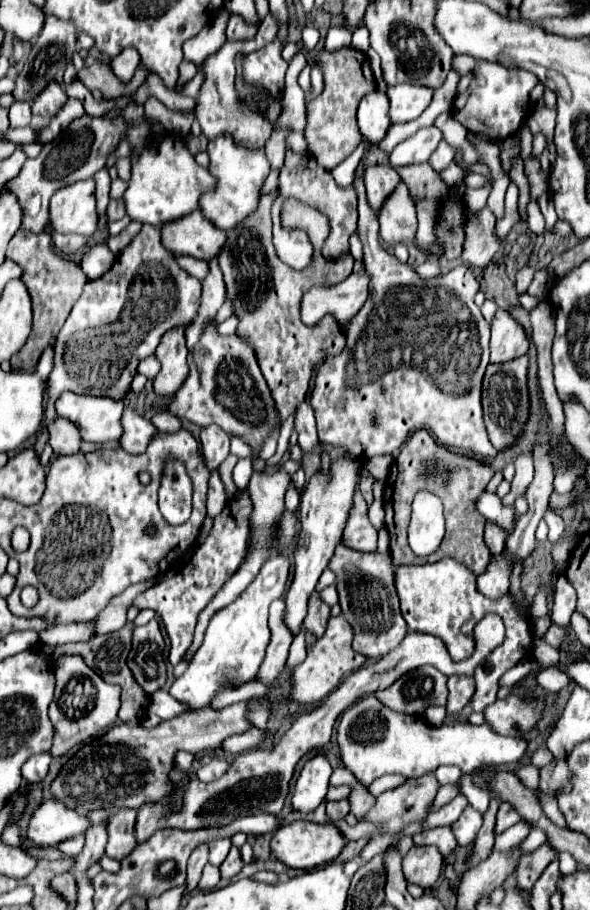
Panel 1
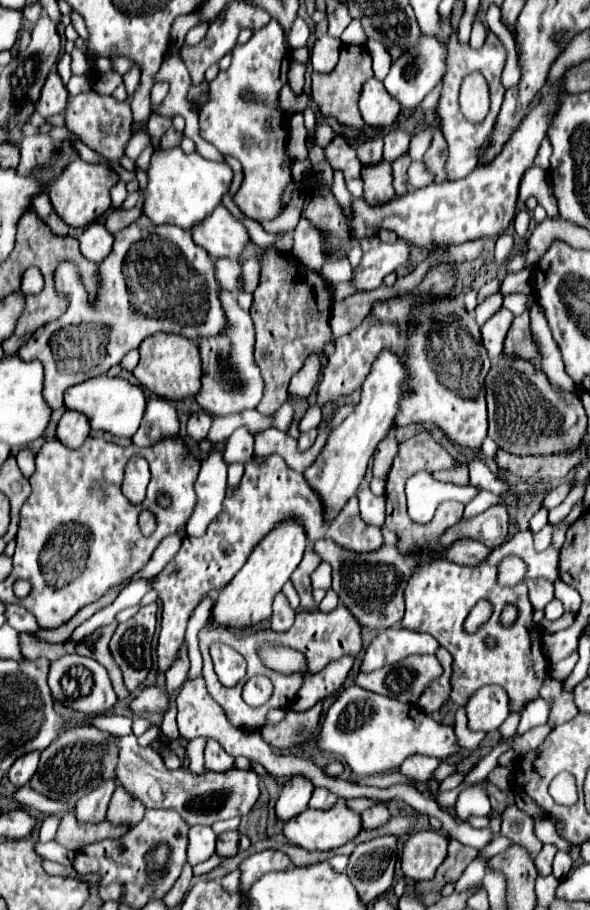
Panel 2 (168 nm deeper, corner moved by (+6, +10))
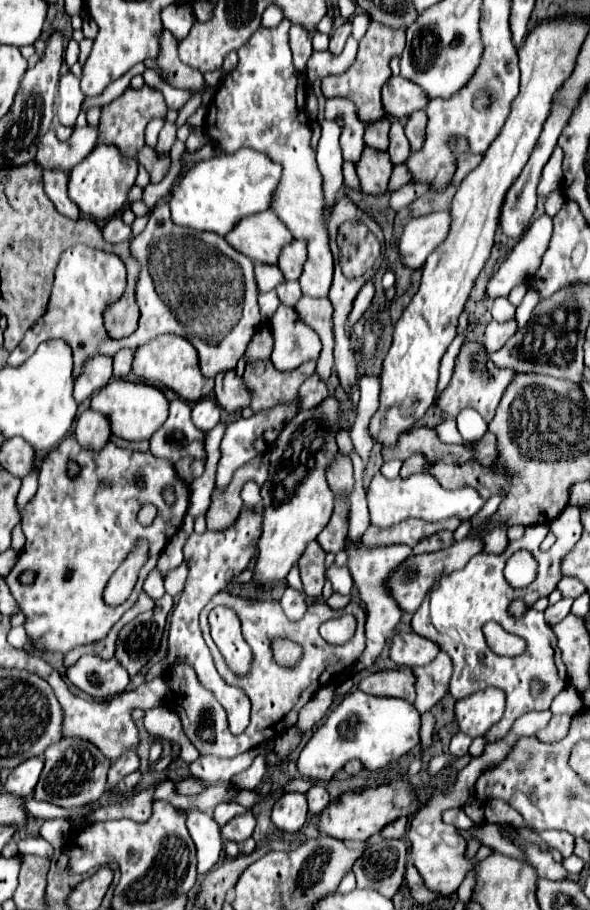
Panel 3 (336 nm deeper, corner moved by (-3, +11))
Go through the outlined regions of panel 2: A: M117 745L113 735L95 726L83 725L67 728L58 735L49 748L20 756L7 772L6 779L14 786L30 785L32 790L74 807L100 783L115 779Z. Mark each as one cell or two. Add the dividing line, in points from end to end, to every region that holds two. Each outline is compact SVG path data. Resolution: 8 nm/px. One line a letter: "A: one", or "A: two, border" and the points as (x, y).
A: two, border (40, 751), (38, 765), (29, 780), (29, 784)

